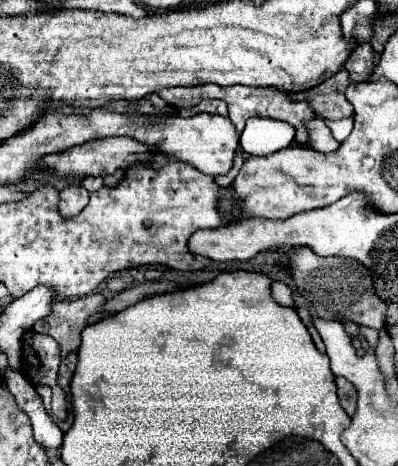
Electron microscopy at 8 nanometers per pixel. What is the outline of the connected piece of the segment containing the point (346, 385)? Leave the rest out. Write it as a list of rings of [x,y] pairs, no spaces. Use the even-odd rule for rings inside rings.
[[[335,378],[335,384],[337,384],[337,394],[341,400],[341,406],[351,416],[355,412],[355,406],[357,406],[357,394],[353,390],[353,384],[345,378]]]

